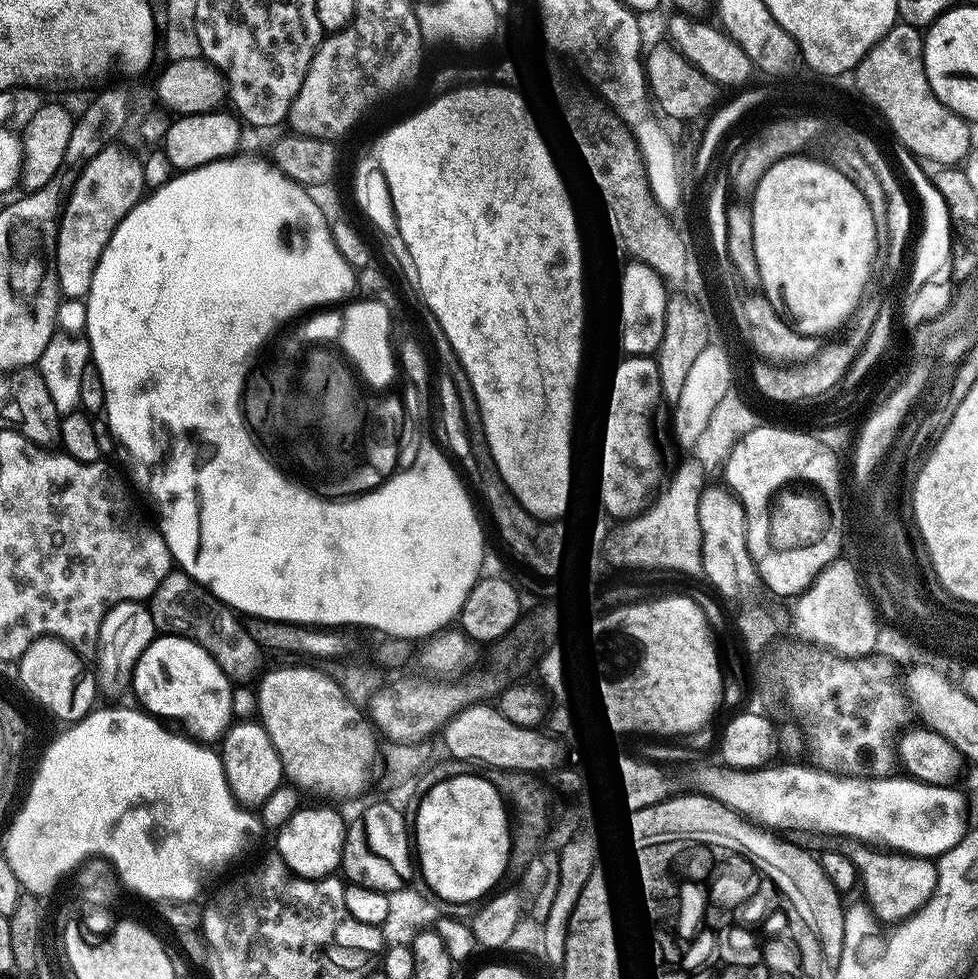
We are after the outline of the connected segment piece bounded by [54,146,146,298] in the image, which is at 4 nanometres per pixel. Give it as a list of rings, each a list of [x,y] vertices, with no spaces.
[[[105,146],[96,156],[90,159],[79,169],[80,177],[70,184],[70,191],[66,196],[66,203],[62,208],[56,230],[56,246],[54,249],[54,271],[60,291],[65,297],[87,297],[90,282],[94,278],[94,270],[100,261],[102,250],[110,242],[114,230],[130,214],[130,210],[145,195],[144,165],[141,157],[131,156],[124,148]]]

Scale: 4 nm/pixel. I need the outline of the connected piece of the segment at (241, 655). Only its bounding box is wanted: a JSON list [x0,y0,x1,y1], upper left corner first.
[146,570,262,685]

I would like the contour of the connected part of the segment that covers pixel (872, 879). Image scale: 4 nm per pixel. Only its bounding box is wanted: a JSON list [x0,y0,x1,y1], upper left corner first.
[842,842,936,923]

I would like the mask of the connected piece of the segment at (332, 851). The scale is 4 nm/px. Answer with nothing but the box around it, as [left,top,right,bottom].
[275,806,346,880]

